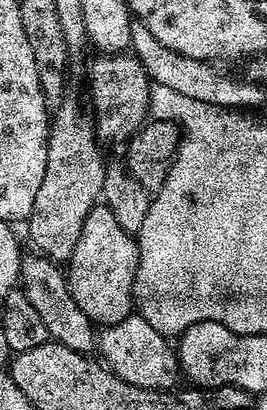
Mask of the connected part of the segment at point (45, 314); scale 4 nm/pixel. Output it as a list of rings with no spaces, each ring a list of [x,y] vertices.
[[[39,252],[24,254],[20,260],[19,285],[24,291],[26,300],[38,311],[38,317],[46,324],[46,332],[53,342],[61,342],[66,348],[74,348],[74,352],[88,354],[97,345],[98,334],[94,323],[74,304],[74,296],[70,296],[68,279],[65,271],[57,263],[45,258]]]

